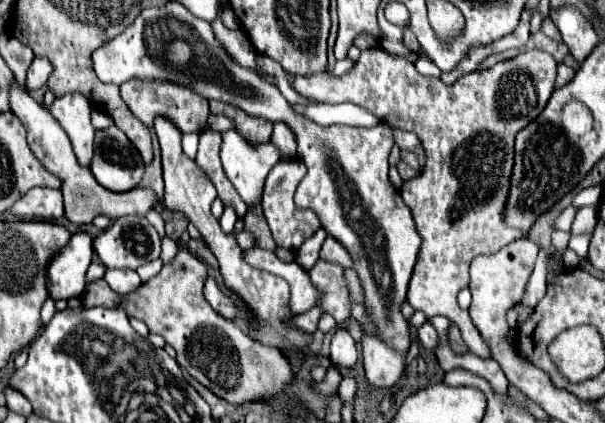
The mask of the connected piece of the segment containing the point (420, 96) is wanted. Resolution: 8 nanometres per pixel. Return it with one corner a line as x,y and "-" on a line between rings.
367,48
361,52
351,72
347,72
345,76
336,77
323,73
309,78
297,76
293,82
293,88
305,98
315,98
323,104
353,102
377,116
381,122
393,128
411,130
419,136
427,164
415,178
405,180
399,190
403,202
411,208
417,232
423,240
413,270
413,278
409,282
407,302
415,310
423,310
427,318
437,314
447,316
451,322
459,326
463,342
469,346
469,352
485,360
491,358
491,350
479,334
479,330
475,328
475,324
471,322
469,314
459,308
457,294
461,288
469,286
469,264
475,256
495,254
515,238
525,236
521,234
521,230
513,230
505,226
501,220
501,206
505,204
505,190
509,190
509,174
513,168
513,138
521,128
525,128
531,120
535,120
541,114
543,106
547,104
555,88
555,76
557,60
549,52
533,48
491,68
465,74
455,84
447,86
439,77
419,74
413,62
409,62
403,56
393,56
383,48

